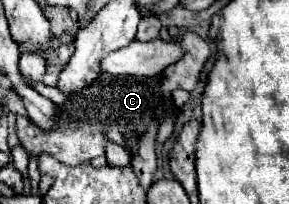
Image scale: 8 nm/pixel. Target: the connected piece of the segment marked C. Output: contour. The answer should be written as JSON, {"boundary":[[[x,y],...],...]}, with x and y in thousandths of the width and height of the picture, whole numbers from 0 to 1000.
{"boundary":[[[336,382],[322,412],[294,422],[287,451],[260,451],[253,480],[225,500],[225,520],[197,529],[190,559],[190,627],[149,637],[114,588],[87,569],[59,569],[59,667],[73,716],[100,755],[176,755],[218,804],[287,804],[336,765],[363,765],[363,706],[384,696],[370,657],[343,627],[370,627],[405,608],[412,637],[433,637],[439,608],[453,618],[460,657],[495,657],[509,618],[536,598],[564,598],[564,471],[557,471],[557,392],[543,382]]]}

